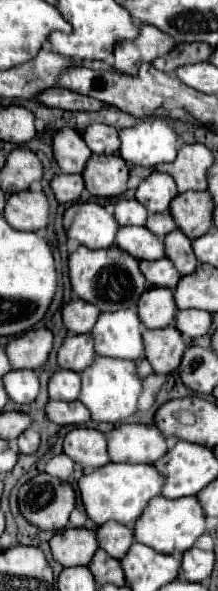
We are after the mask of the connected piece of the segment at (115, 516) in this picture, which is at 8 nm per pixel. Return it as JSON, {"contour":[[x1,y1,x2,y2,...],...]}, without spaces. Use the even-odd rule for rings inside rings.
{"contour":[[107,463,79,479,79,495,83,501,85,513,97,525,103,525,107,521,117,521,127,527,133,527,133,523,143,513,149,499,157,497,161,489,163,489,163,477,153,465]]}

